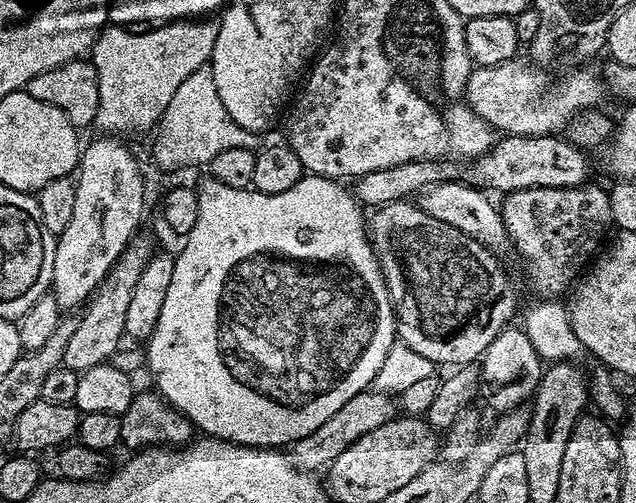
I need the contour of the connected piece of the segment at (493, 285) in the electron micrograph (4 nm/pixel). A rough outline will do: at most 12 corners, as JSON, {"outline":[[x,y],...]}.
{"outline":[[408,200],[366,227],[399,343],[479,361],[516,312],[499,259]]}

